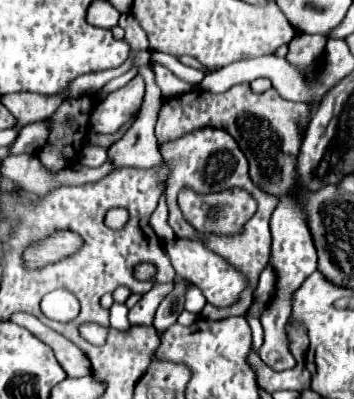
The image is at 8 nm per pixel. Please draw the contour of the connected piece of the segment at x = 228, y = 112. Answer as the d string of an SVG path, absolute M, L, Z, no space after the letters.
M238 84L222 94L210 94L192 88L186 94L164 98L154 130L158 144L178 140L186 132L204 126L226 130L246 154L250 162L250 178L254 180L254 184L258 184L262 190L270 194L282 196L284 192L290 192L294 188L294 166L302 142L300 132L306 128L308 120L310 110L306 104L284 100L274 90L254 94L248 84Z

